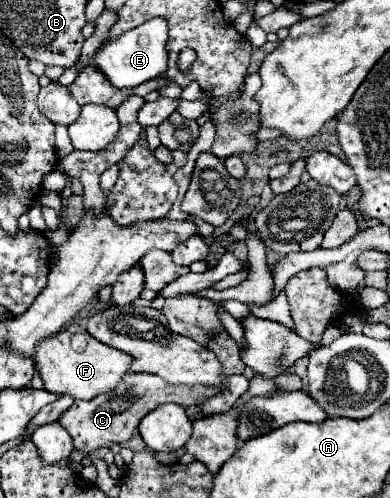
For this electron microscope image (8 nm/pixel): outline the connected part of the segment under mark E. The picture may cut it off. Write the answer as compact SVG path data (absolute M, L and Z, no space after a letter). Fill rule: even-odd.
M151 19L147 23L111 39L109 43L103 43L93 57L87 61L77 61L77 71L85 71L87 67L95 67L99 73L107 77L107 81L117 87L137 87L145 81L163 77L167 73L167 53L165 53L165 41L167 41L167 25L163 19Z

